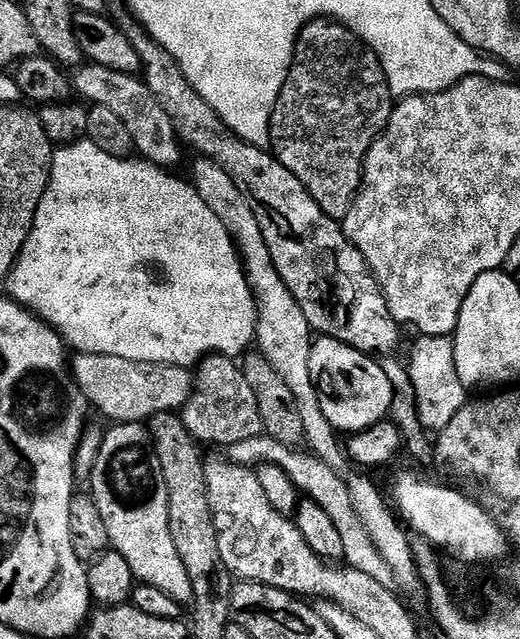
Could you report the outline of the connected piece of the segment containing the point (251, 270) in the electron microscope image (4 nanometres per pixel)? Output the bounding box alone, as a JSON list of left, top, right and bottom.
[190,157,350,472]

